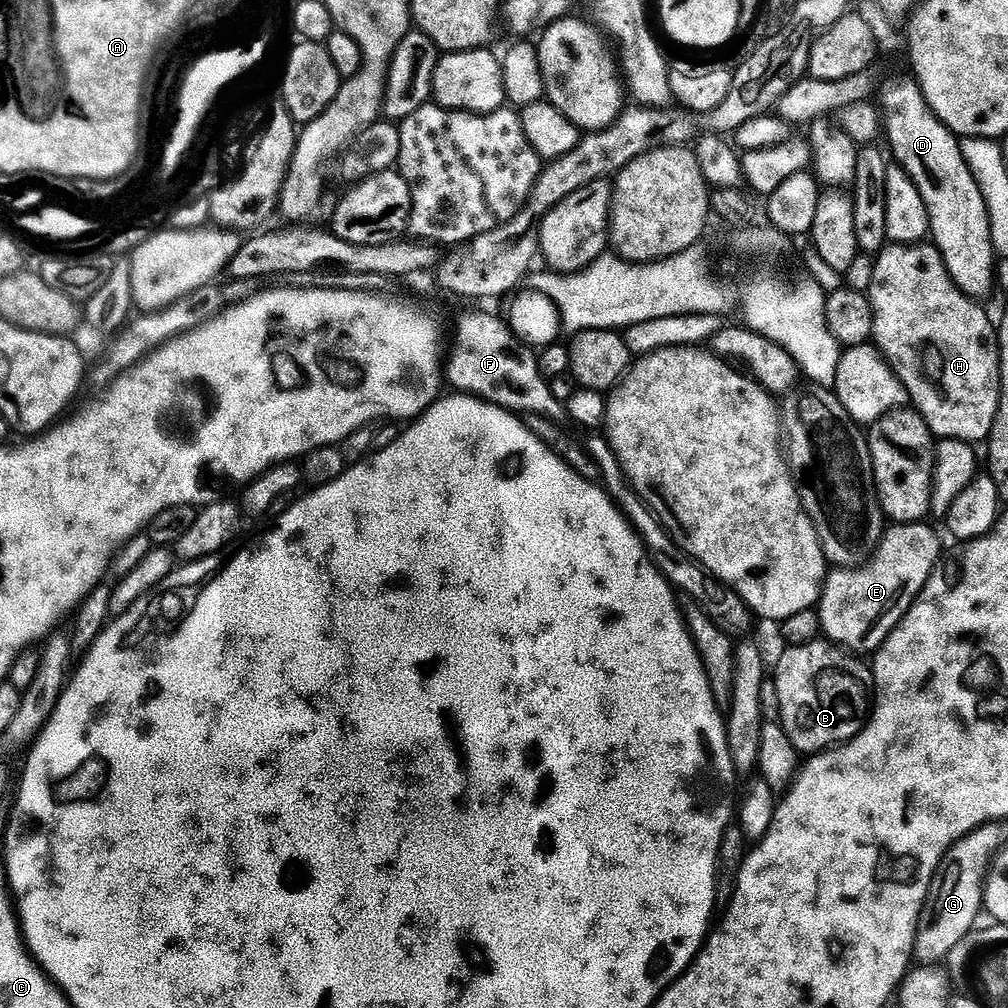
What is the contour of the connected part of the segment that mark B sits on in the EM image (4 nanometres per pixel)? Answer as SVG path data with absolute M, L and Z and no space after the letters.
M821 638L810 642L806 646L797 648L788 646L783 649L780 661L776 664L774 681L777 686L781 714L779 723L783 725L790 742L800 754L815 754L854 739L868 724L870 709L874 704L874 689L876 678L867 663L863 664L859 655L853 654L839 644L833 644Z

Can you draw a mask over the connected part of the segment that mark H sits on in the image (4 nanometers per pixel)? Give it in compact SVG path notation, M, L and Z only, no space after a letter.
M919 242L917 244L893 244L889 243L875 257L876 265L872 268L872 285L866 288L866 295L870 306L874 310L874 330L872 331L874 343L884 354L885 360L896 369L896 376L903 382L908 391L911 403L914 405L920 417L928 423L928 429L933 437L946 440L966 440L969 442L984 442L992 435L992 427L998 414L1000 405L1000 338L997 325L980 309L981 305L972 297L967 296L962 289L950 278L946 270L946 262L942 254L931 242Z

